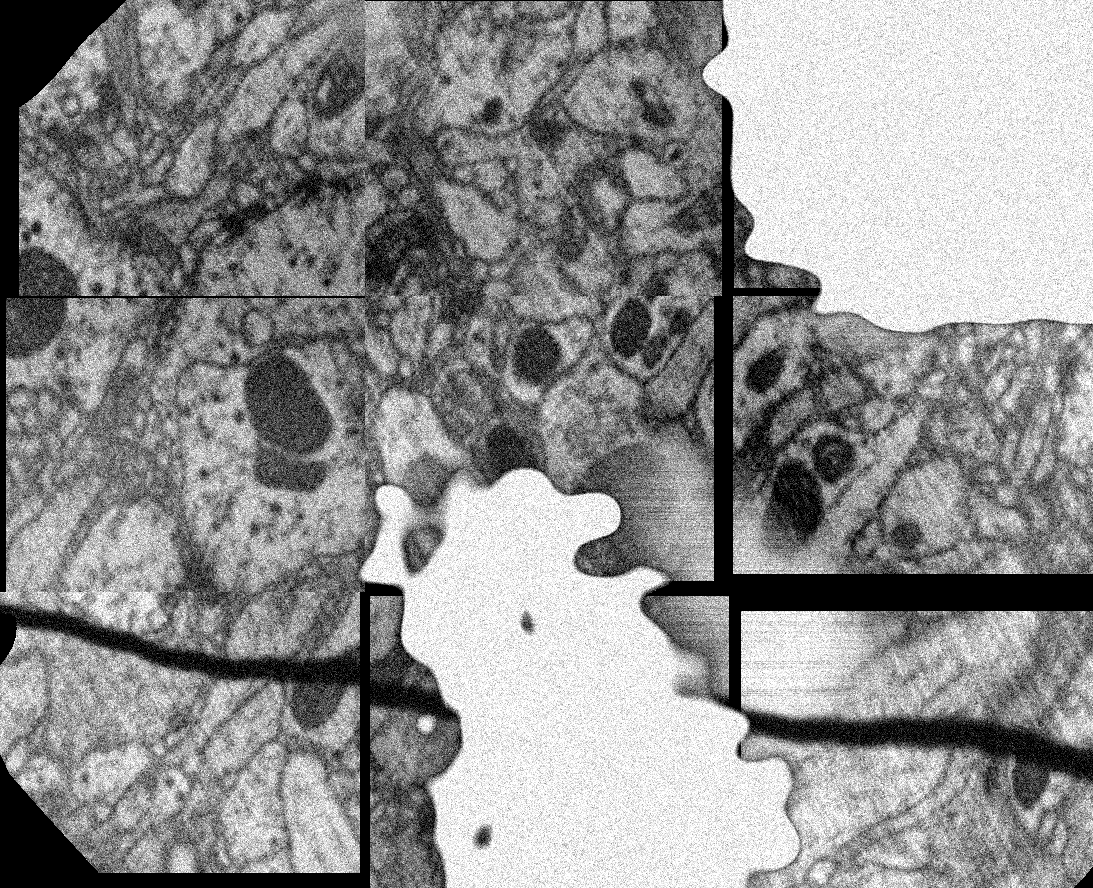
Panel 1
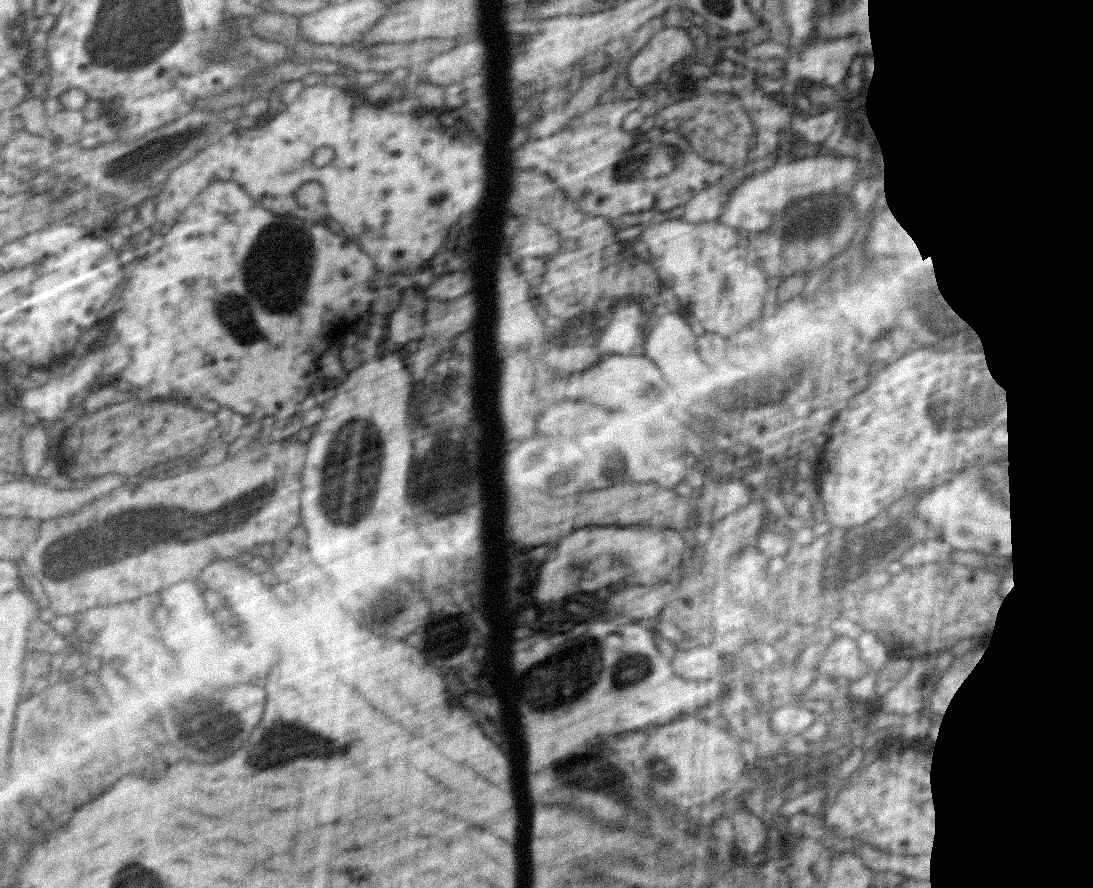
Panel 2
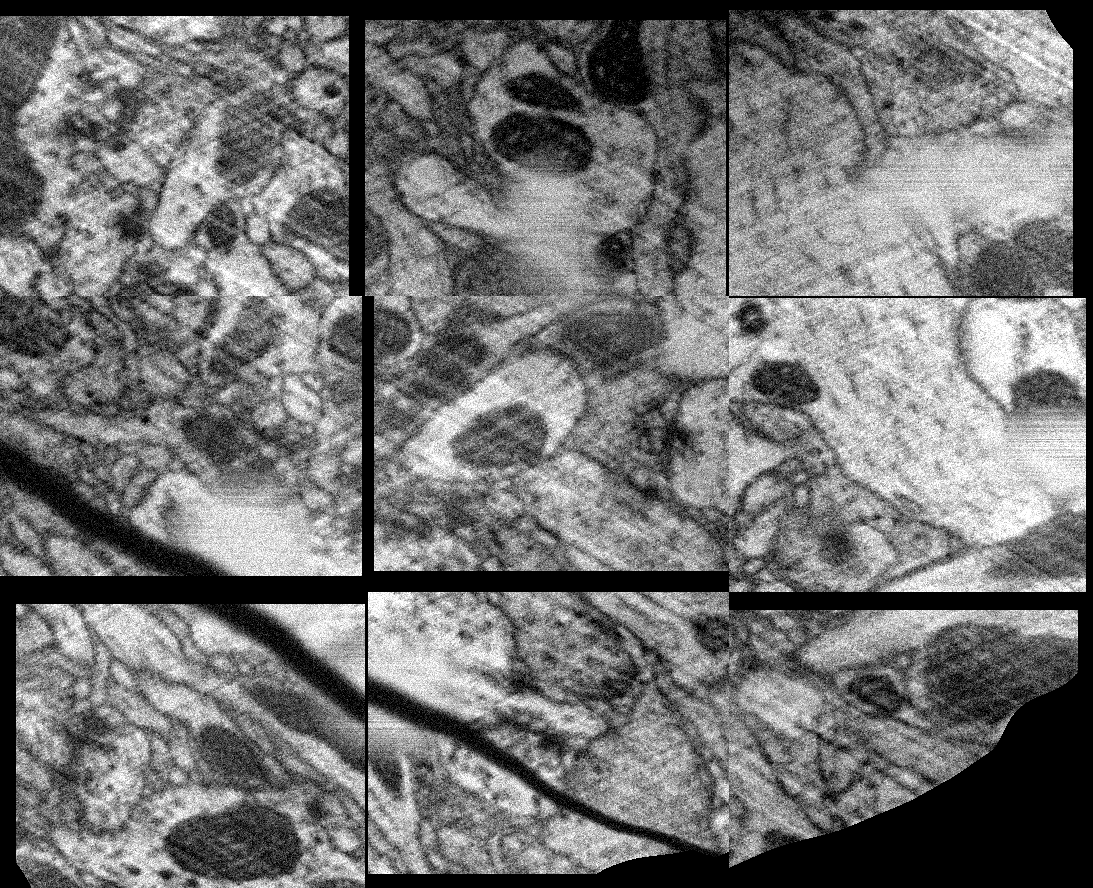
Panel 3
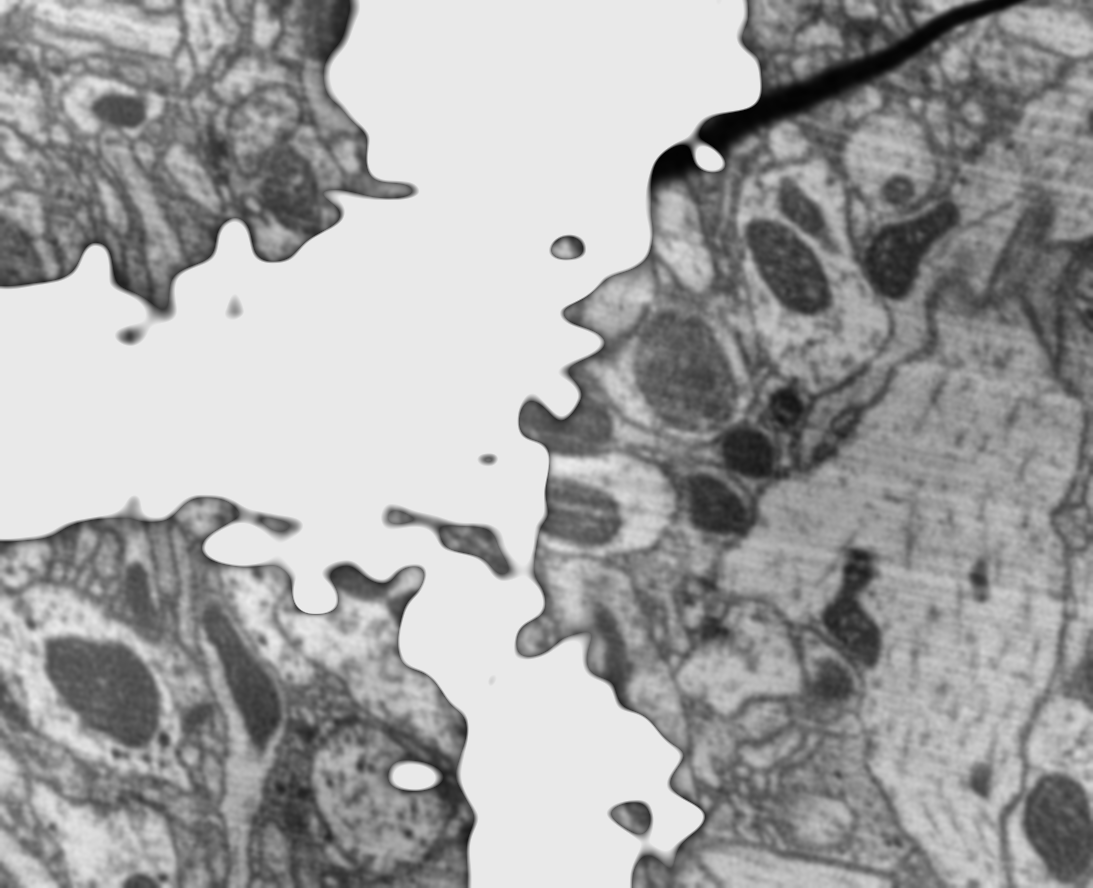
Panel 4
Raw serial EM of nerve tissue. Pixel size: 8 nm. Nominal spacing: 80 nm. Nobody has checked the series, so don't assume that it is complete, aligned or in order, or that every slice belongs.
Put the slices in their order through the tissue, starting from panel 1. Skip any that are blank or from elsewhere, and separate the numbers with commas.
1, 2, 4, 3

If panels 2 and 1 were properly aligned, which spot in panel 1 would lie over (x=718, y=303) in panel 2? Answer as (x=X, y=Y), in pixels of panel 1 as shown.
(x=656, y=117)

